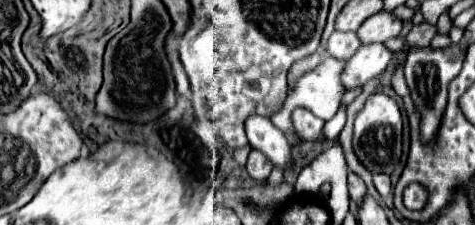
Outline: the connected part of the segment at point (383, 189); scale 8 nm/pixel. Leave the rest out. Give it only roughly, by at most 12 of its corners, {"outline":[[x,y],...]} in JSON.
{"outline":[[375,174],[373,184],[381,198],[391,192],[391,180],[387,174]]}

